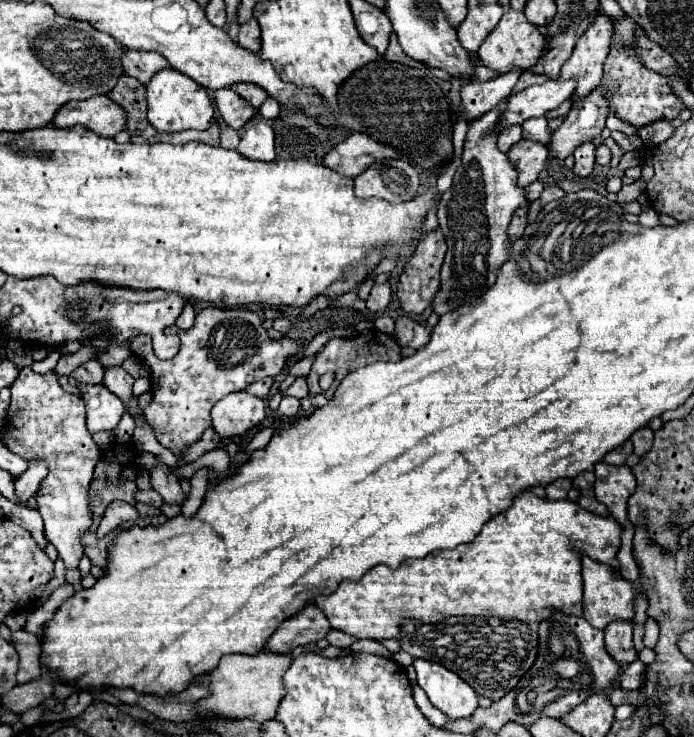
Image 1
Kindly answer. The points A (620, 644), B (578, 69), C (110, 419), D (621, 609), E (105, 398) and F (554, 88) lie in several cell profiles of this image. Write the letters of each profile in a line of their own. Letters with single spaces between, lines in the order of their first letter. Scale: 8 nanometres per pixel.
A
B
C E
D
F

